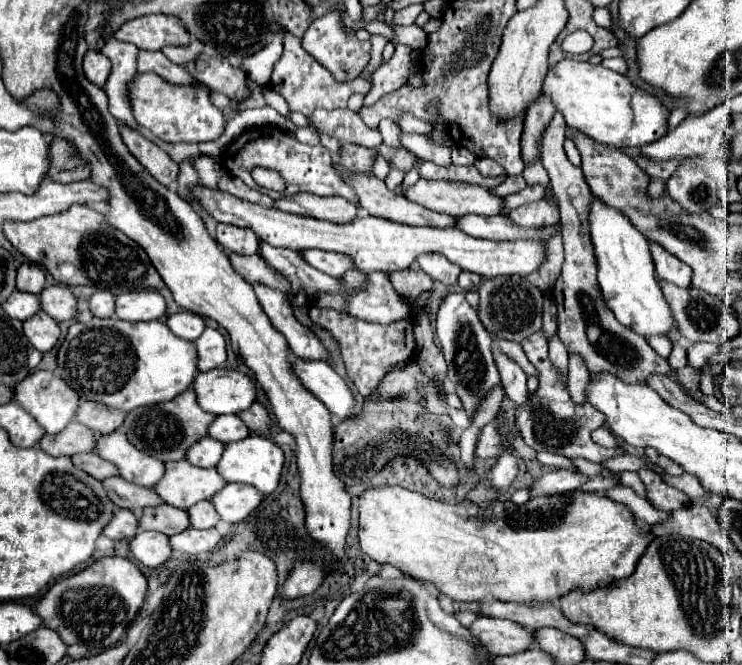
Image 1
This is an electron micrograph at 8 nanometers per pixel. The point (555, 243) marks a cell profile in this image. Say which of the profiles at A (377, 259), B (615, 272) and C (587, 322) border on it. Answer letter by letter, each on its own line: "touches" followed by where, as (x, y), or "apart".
A: touches (541, 263)
B: apart
C: touches (562, 262)

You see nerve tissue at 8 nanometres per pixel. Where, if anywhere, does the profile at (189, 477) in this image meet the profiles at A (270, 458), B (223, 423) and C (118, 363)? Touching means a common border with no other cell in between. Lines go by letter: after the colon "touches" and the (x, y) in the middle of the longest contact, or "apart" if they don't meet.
A: touches (220, 475)
B: apart
C: apart

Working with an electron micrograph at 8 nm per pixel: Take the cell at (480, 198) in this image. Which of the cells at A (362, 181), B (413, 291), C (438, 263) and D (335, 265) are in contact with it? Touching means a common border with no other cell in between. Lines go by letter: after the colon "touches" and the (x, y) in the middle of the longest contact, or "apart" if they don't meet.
A: touches (413, 201)
B: apart
C: apart
D: apart

